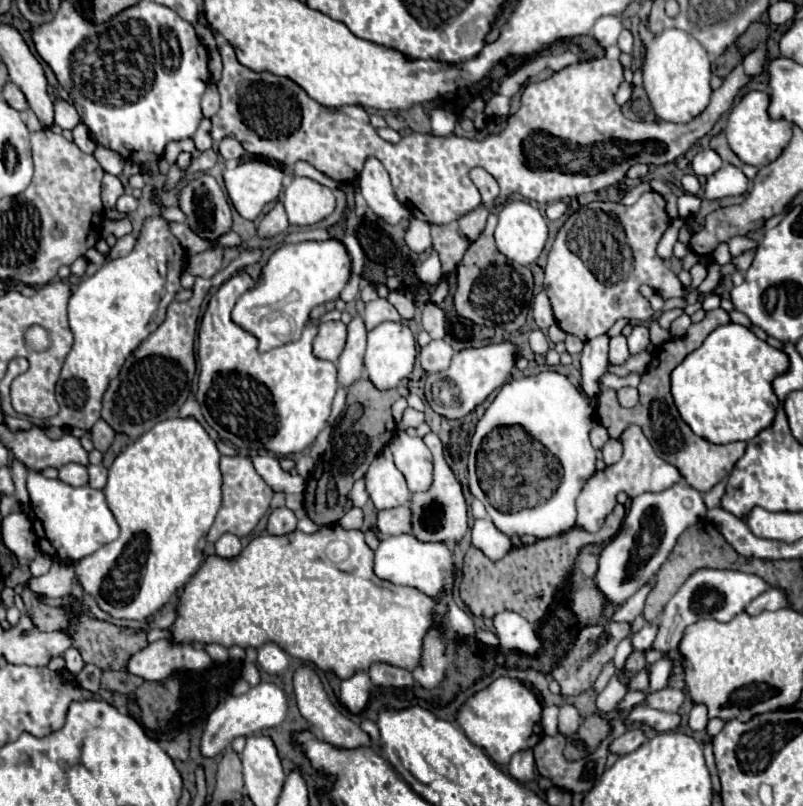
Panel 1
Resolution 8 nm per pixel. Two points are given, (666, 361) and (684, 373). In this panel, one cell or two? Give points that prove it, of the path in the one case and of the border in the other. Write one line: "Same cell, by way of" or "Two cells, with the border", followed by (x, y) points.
Two cells, with the border (715, 328), (707, 336), (703, 344), (694, 352), (691, 352), (672, 371), (670, 377), (670, 391), (674, 405), (677, 407), (681, 418), (690, 428)

